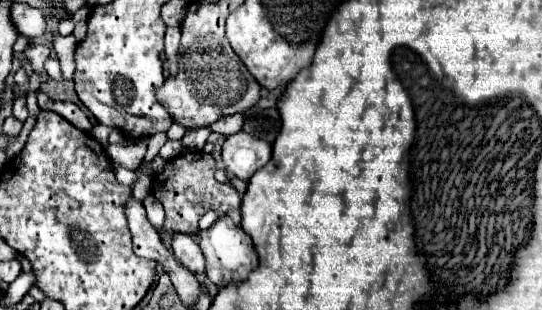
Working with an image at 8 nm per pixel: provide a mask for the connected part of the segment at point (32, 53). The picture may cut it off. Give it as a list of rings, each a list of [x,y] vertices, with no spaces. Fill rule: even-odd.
[[[32,45],[32,47],[28,47],[24,53],[26,53],[26,57],[28,57],[30,65],[32,65],[32,71],[42,77],[42,83],[40,83],[40,87],[42,87],[44,83],[50,81],[50,75],[48,75],[46,69],[44,69],[46,59],[50,57],[50,49],[48,49],[46,45]],[[32,59],[34,59],[34,63],[32,63]]]

